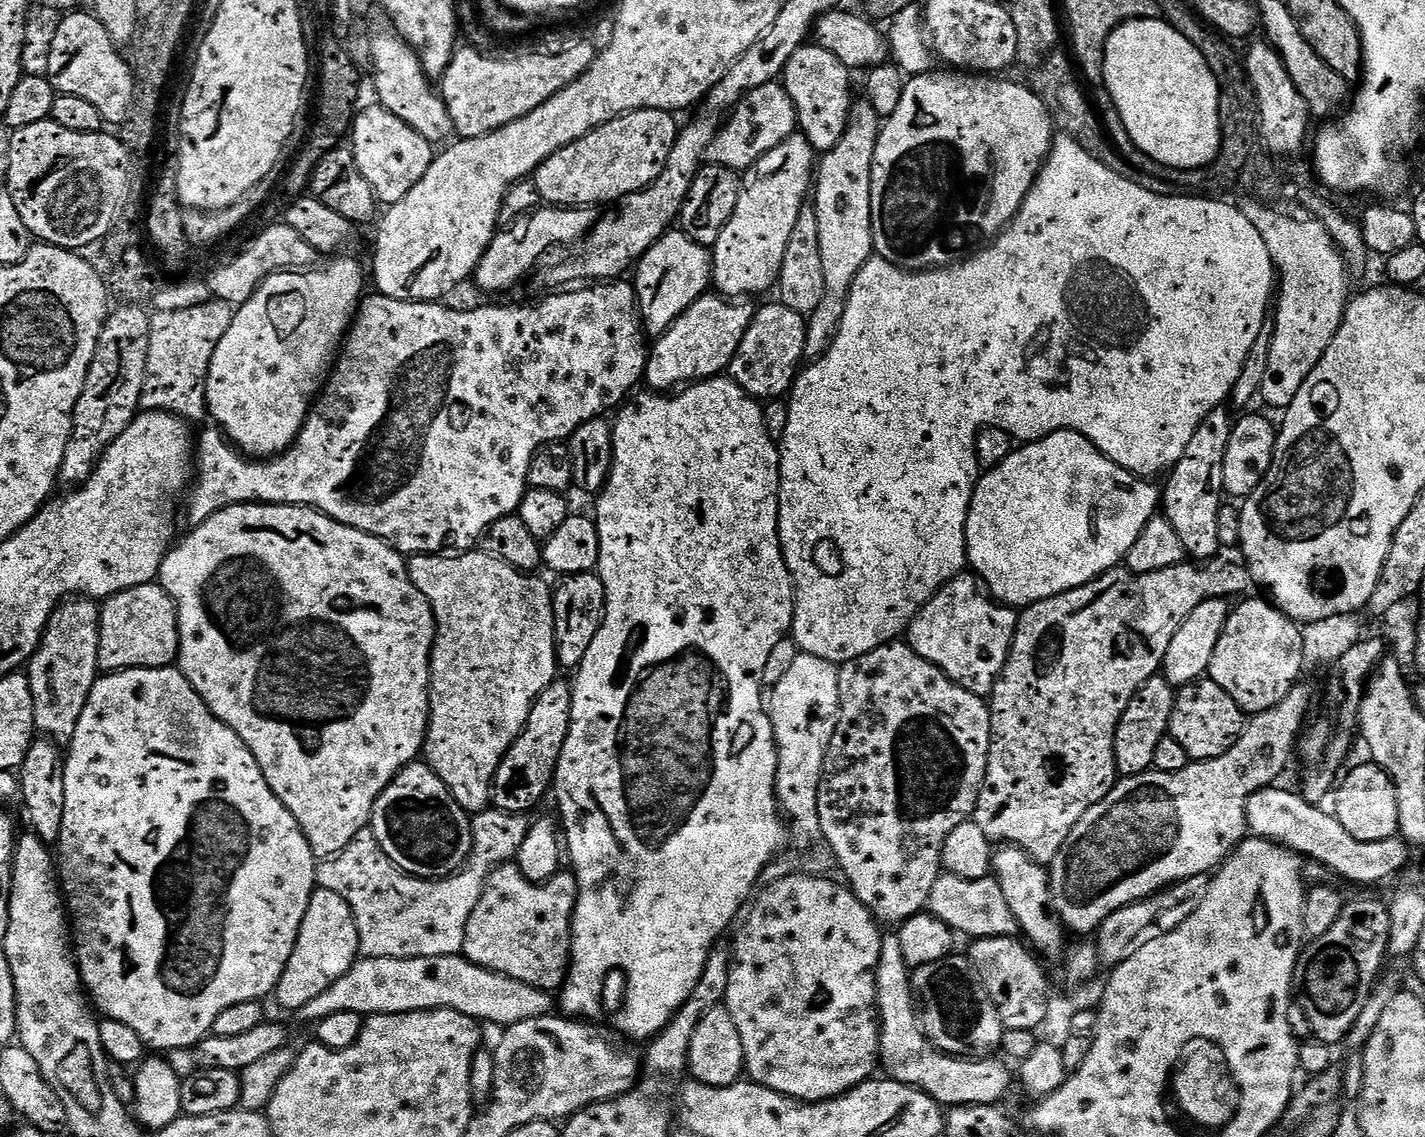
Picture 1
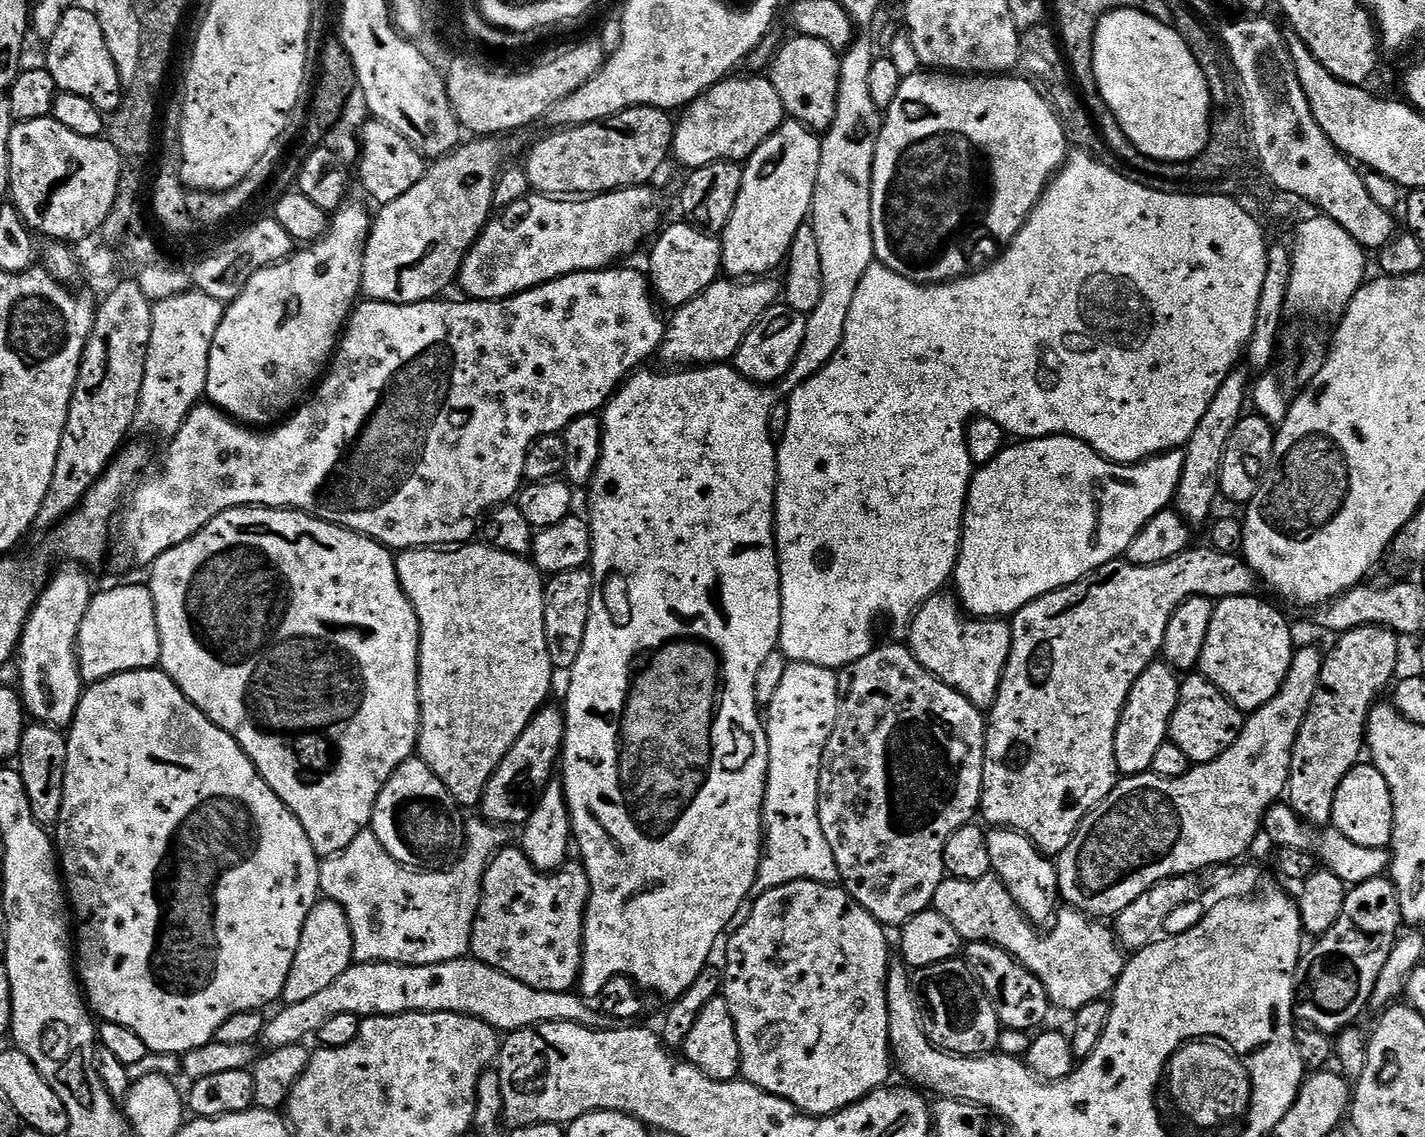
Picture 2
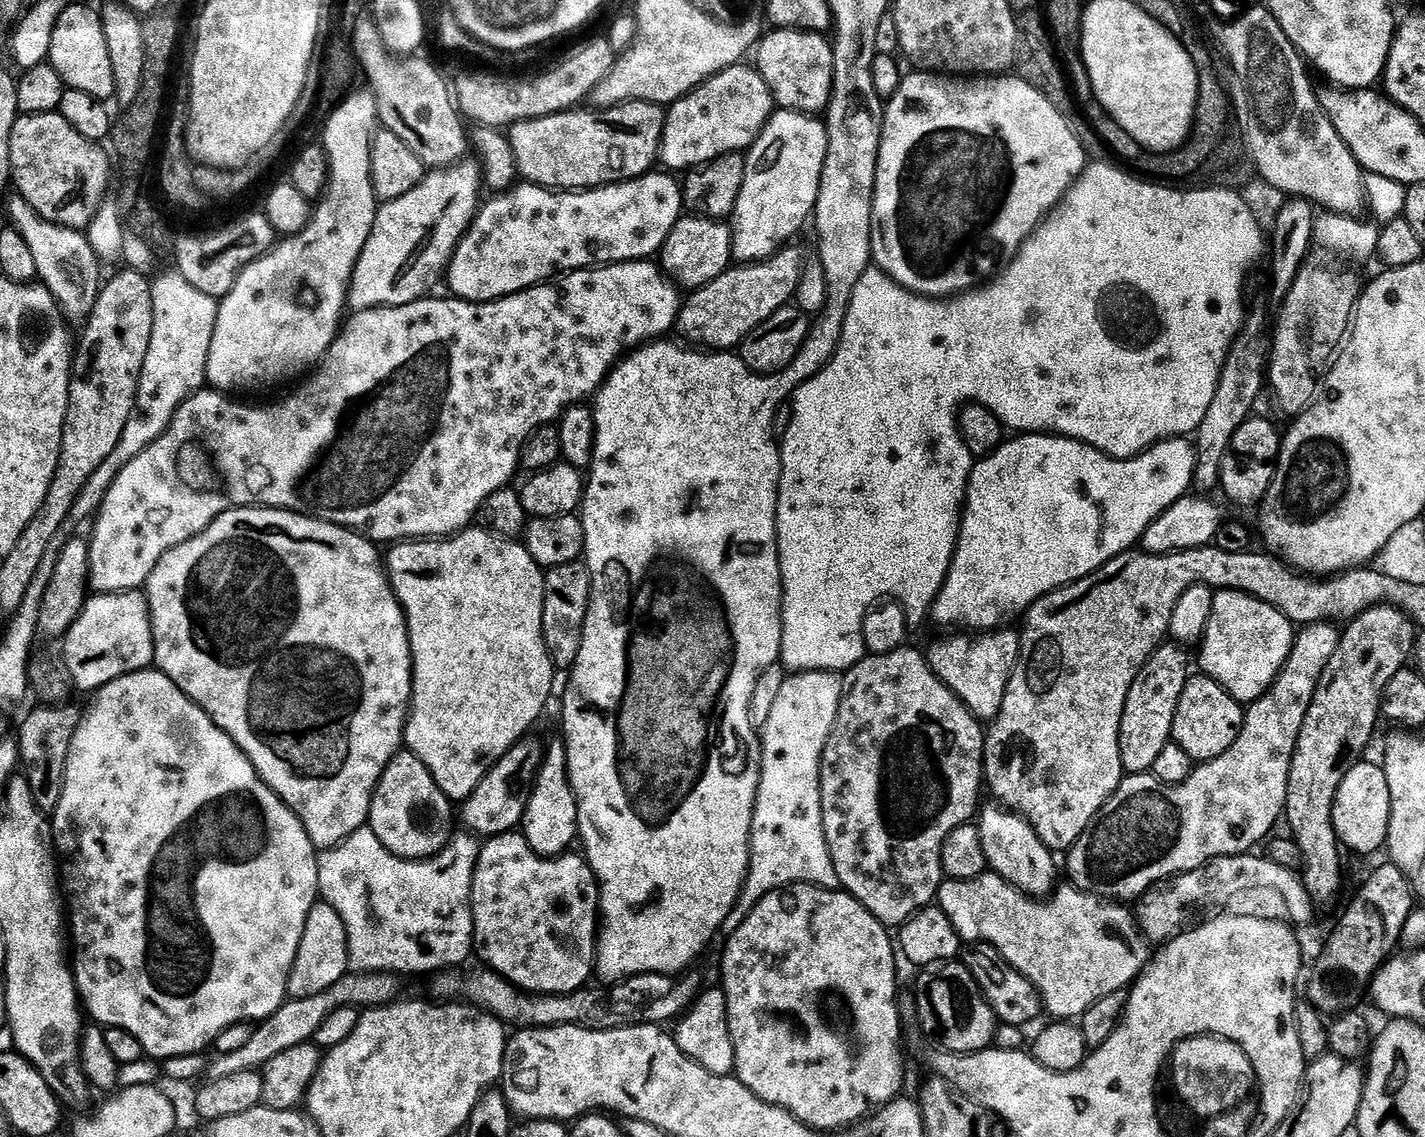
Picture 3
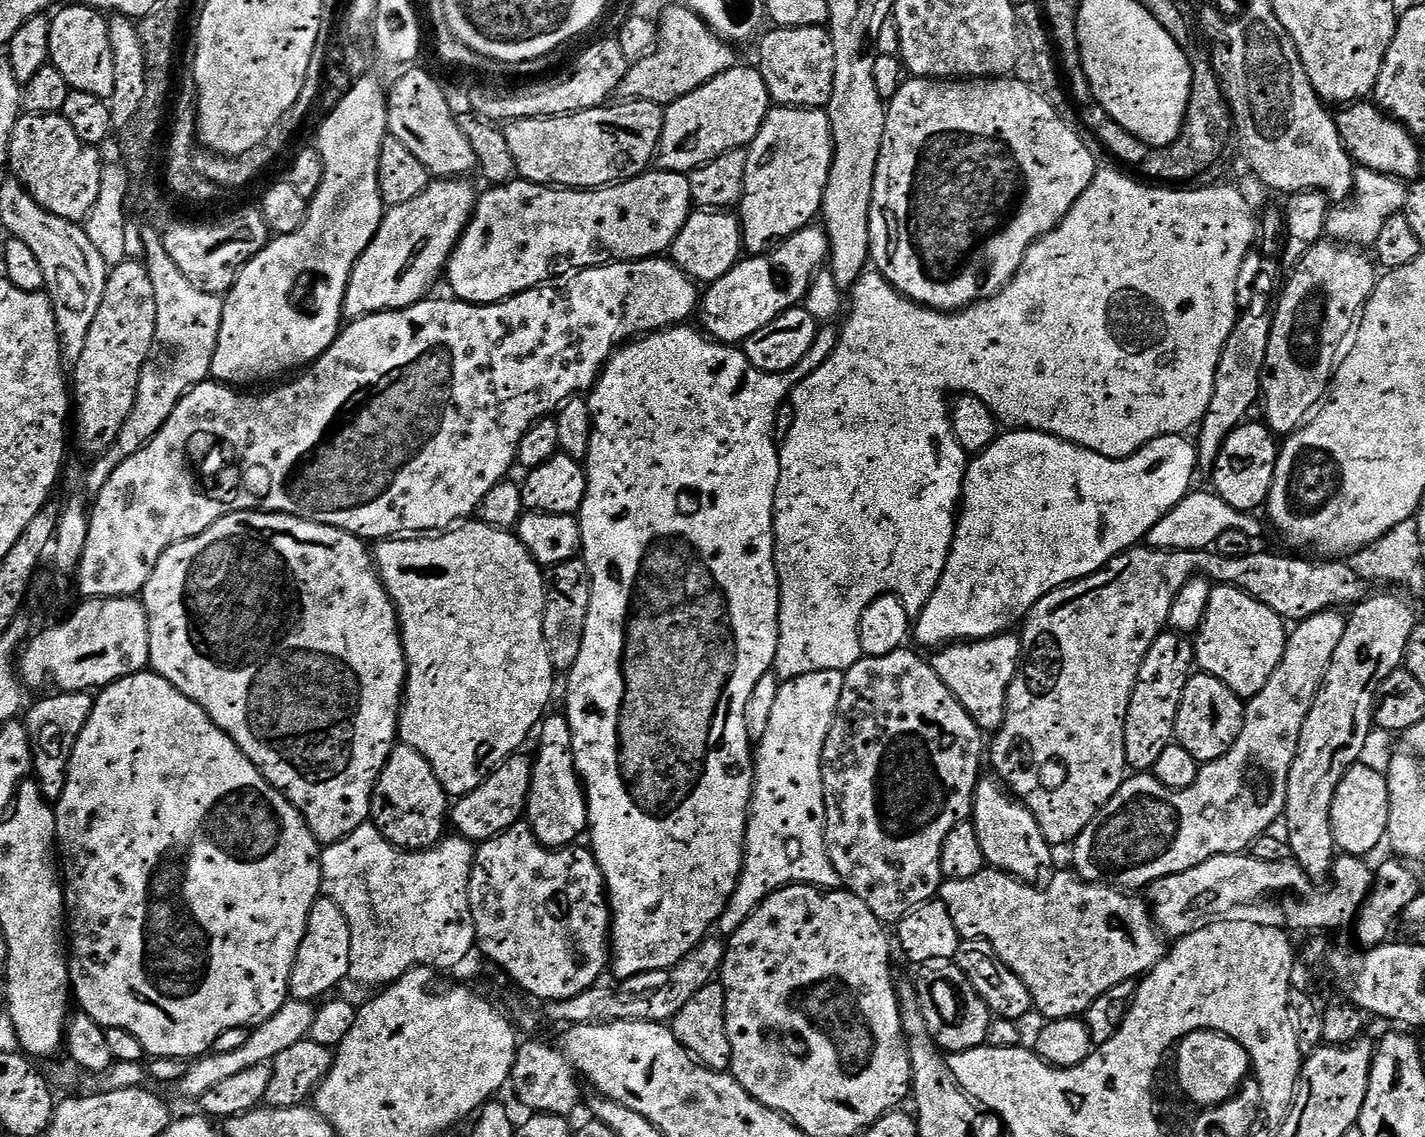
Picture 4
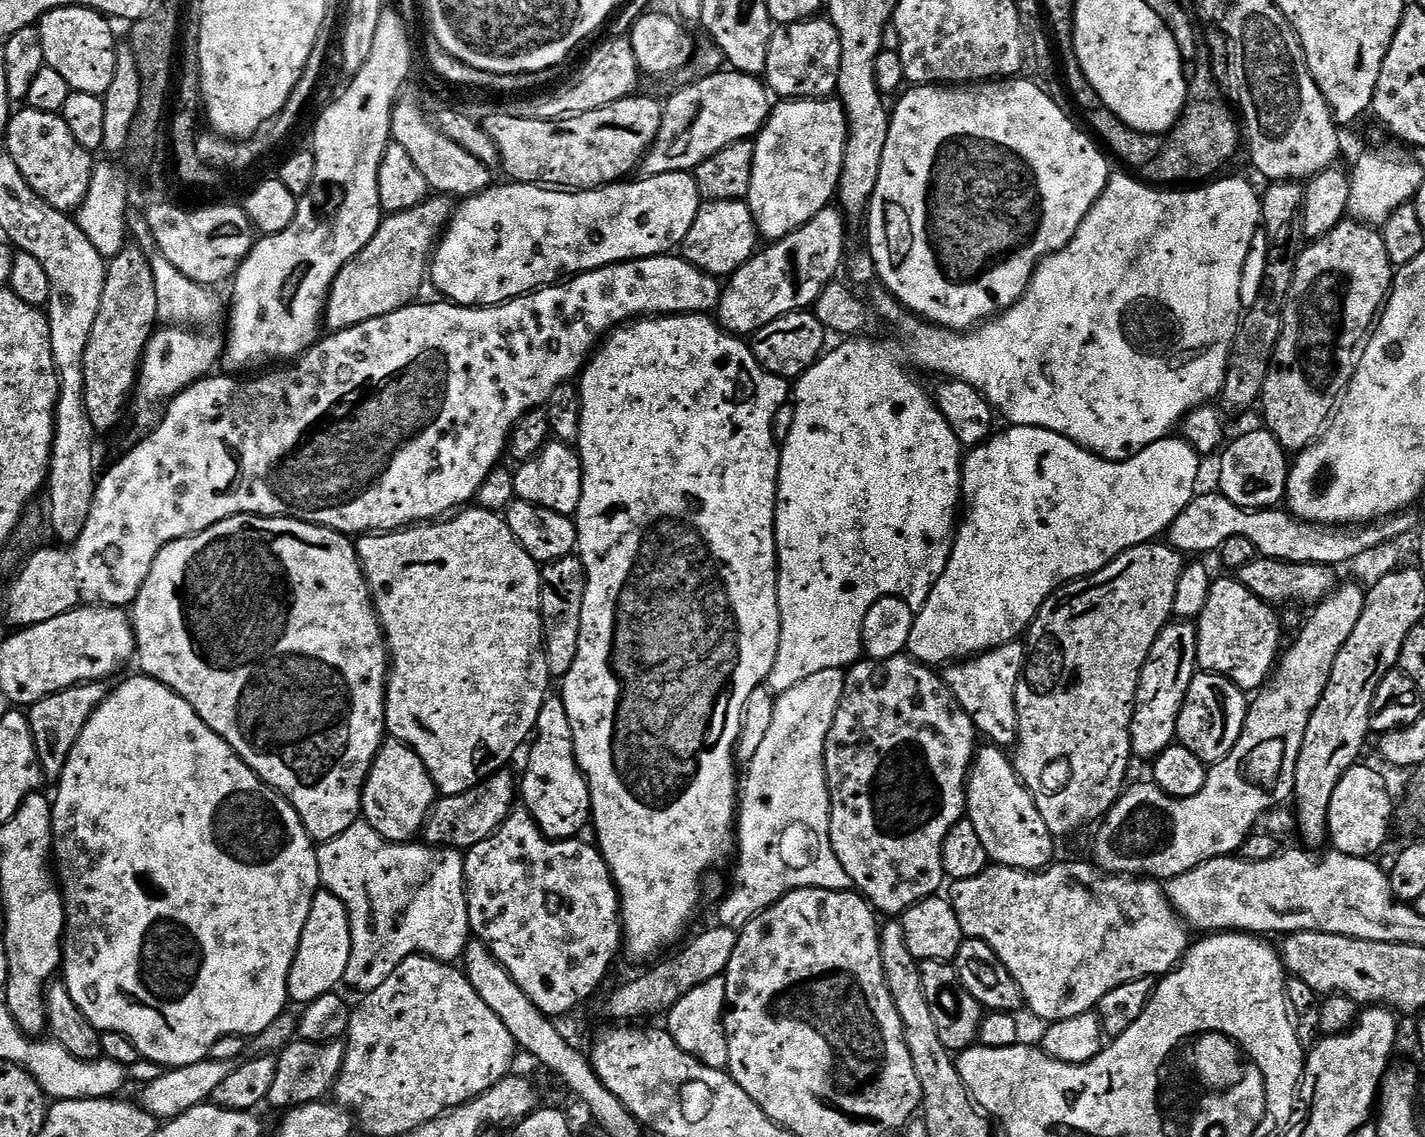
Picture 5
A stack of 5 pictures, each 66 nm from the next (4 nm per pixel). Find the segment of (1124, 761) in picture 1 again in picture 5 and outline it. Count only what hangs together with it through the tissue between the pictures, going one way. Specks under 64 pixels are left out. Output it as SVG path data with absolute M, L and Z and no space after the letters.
M1169 622L1158 634L1146 662L1136 691L1136 705L1132 711L1132 755L1147 762L1155 761L1176 740L1178 714L1184 705L1186 690L1196 677L1198 665L1197 625L1192 622Z

